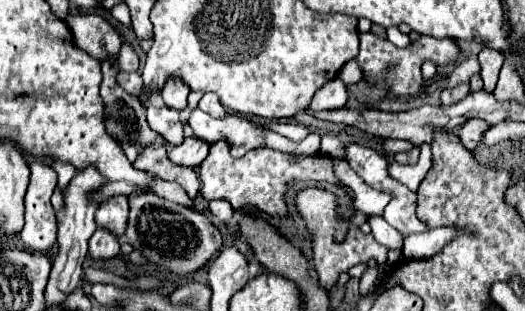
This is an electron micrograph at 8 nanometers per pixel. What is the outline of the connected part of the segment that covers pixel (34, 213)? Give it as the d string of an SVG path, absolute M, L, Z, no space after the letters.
M30 164L30 186L24 198L24 228L20 238L24 246L36 252L46 252L56 244L56 212L50 196L56 188L56 172L44 164Z

